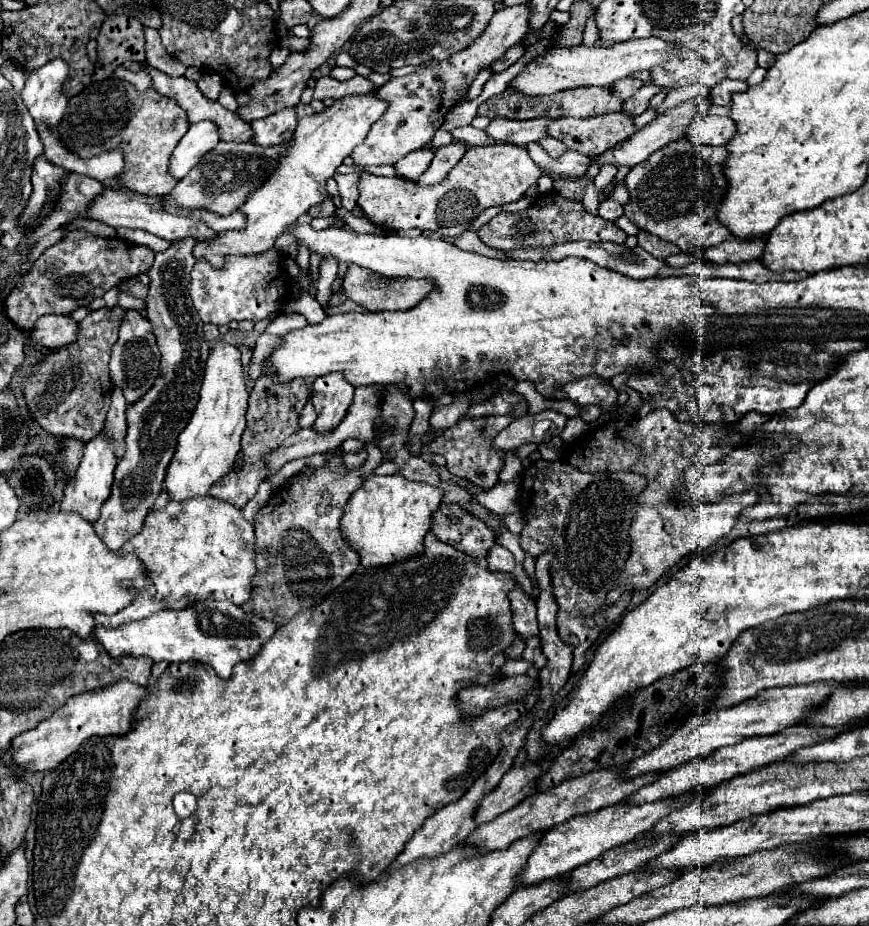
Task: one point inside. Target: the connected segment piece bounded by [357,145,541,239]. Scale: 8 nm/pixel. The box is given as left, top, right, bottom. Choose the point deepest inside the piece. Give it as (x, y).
(486, 176)

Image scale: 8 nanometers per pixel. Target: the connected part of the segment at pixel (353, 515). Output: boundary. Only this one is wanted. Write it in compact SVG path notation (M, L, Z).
M373 475L347 501L345 515L341 517L341 535L345 537L345 541L353 545L353 549L357 549L363 567L391 565L393 561L405 561L405 557L417 557L417 553L421 553L421 541L431 527L433 509L437 509L441 497L443 491L427 483L413 483L401 475L387 475L387 477Z

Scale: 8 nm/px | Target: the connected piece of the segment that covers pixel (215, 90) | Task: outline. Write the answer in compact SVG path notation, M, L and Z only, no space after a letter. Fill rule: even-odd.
M210 72L205 73L204 76L197 81L197 85L199 85L199 89L203 91L203 95L207 95L211 101L217 101L217 97L219 97L225 81L223 81L223 78L219 74Z

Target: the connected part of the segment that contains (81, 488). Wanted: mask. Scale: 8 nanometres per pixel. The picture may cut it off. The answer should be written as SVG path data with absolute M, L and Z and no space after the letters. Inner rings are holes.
M103 433L87 441L83 449L83 459L81 465L75 473L75 477L67 483L65 487L65 497L61 501L61 511L65 513L77 513L89 523L95 523L97 517L101 515L101 505L109 499L111 493L111 483L113 483L113 469L117 465L117 459L113 455L113 441L107 439Z

